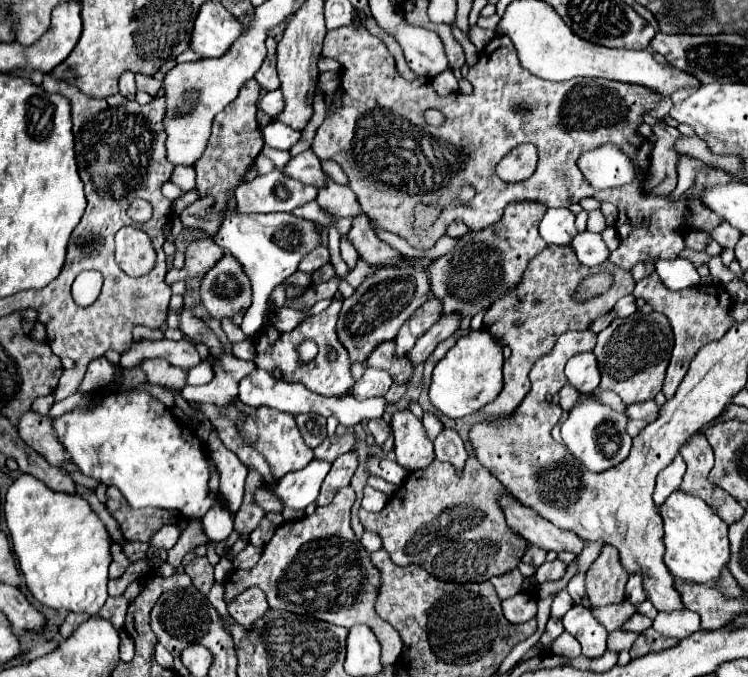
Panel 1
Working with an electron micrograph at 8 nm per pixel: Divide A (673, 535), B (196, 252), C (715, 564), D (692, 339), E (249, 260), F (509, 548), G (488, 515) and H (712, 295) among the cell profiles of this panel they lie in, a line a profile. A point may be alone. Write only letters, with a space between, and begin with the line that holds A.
A C
B
D H
E
F G

